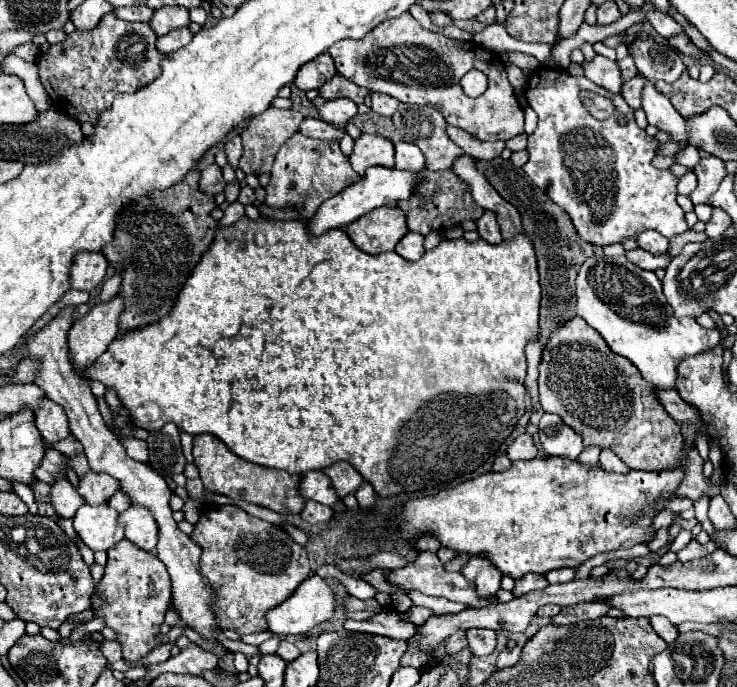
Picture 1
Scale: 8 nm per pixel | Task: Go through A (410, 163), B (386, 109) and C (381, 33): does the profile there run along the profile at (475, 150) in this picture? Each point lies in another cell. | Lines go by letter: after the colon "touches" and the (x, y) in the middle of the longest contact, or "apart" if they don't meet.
A: apart
B: apart
C: touches (475, 136)

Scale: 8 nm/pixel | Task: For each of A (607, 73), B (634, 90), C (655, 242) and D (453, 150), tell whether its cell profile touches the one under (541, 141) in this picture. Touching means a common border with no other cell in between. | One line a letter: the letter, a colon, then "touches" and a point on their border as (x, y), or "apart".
A: touches (599, 85)
B: touches (626, 102)
C: touches (653, 230)
D: apart

